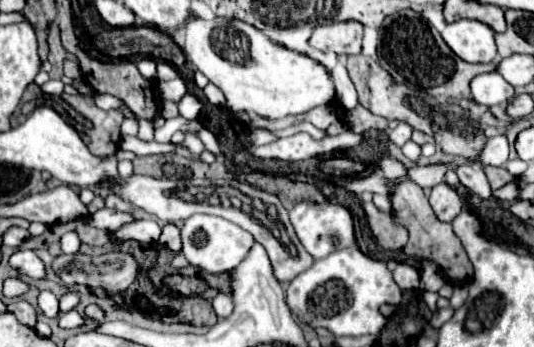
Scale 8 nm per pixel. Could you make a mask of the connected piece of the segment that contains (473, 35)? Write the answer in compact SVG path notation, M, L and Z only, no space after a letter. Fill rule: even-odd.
M457 20L443 30L445 44L465 62L487 64L497 56L495 32L477 20Z

